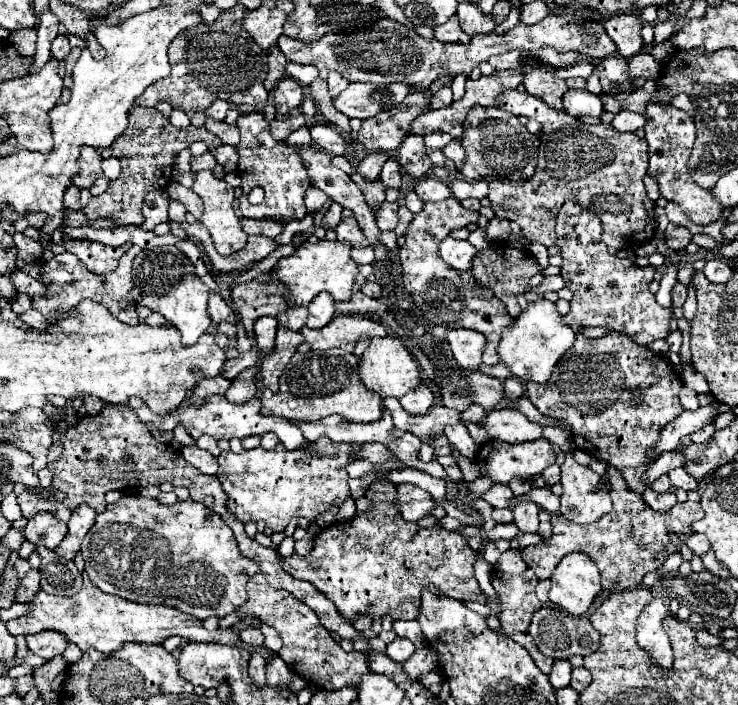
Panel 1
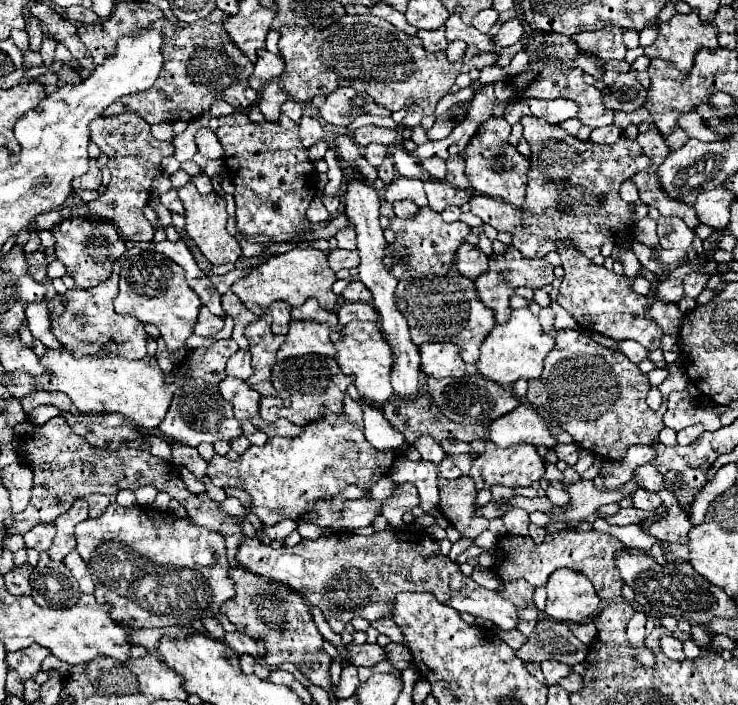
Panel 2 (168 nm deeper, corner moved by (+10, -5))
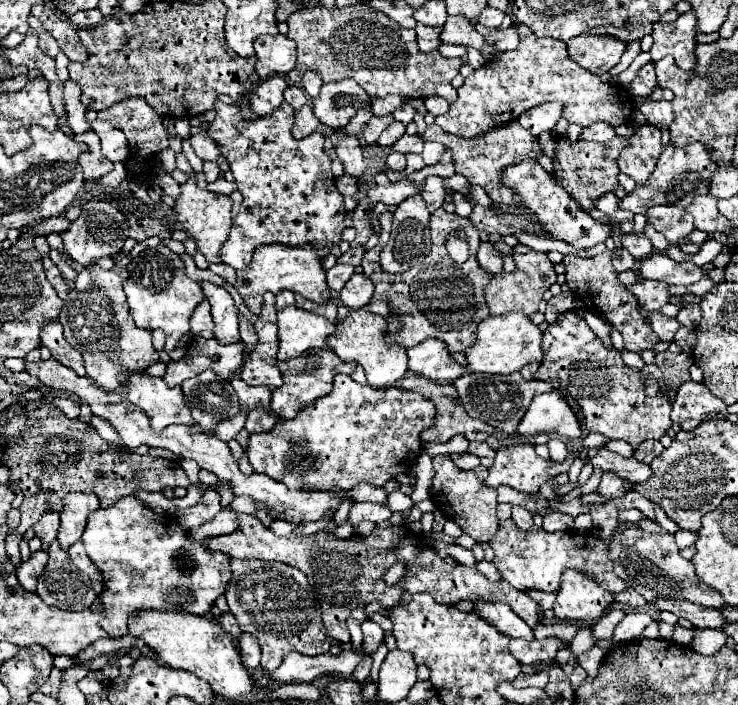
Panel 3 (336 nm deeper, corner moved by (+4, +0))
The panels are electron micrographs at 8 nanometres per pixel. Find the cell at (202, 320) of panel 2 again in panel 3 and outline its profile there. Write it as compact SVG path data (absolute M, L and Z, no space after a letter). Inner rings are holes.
M203 300L191 316L191 332L199 334L203 330L213 330L213 328L215 328L215 322L213 322L213 316L211 316L211 306L209 306L207 300Z

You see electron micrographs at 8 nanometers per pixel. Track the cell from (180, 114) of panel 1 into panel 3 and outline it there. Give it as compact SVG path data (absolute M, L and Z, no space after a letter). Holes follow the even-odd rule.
M195 132L189 142L201 160L217 160L221 156L219 144L215 144L215 140L207 132Z

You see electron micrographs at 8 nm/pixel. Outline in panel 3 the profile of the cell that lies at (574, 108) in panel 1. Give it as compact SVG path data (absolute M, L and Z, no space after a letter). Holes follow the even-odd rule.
M547 102L547 104L541 104L541 106L529 108L517 120L533 136L539 136L541 132L553 130L553 126L561 118L561 114L563 114L563 104L561 102Z

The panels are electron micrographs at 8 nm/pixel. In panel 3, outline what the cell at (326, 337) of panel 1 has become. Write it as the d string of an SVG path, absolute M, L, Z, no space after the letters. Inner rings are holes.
M289 306L277 312L279 360L289 360L311 348L327 348L327 338L335 334L335 324L307 310Z

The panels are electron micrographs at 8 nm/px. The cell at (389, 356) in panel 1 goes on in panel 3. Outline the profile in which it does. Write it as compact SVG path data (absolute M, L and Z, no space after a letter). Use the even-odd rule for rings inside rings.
M351 310L349 316L343 320L343 324L337 324L335 336L331 336L329 348L341 358L341 360L355 360L365 368L367 384L373 388L391 388L397 386L399 380L407 376L407 354L405 348L399 344L387 344L387 320L383 316L371 314L367 310Z

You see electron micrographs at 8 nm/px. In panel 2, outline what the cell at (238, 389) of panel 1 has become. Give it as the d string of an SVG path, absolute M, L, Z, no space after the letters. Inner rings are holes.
M239 349L237 353L233 353L233 357L227 363L227 375L247 381L253 375L253 369L251 369L249 361L251 361L251 353Z

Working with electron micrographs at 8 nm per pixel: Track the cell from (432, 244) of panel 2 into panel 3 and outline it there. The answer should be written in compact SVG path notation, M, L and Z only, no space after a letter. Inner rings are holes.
M439 208L431 214L431 254L425 258L425 262L421 266L411 268L407 272L391 274L379 266L379 254L389 240L393 212L381 214L379 222L381 222L379 242L375 248L365 252L361 266L363 266L363 272L375 284L375 294L373 294L367 310L373 314L383 314L383 318L387 318L387 308L391 308L391 312L395 312L395 316L399 314L399 320L401 320L399 324L403 324L403 332L397 334L397 332L391 332L391 320L389 320L387 342L397 342L403 348L411 348L427 338L439 338L439 340L447 342L451 352L465 352L467 348L471 348L477 340L479 322L489 318L489 308L485 304L483 290L485 290L485 284L491 280L491 274L483 272L483 268L479 268L477 258L475 258L475 252L481 242L479 230L471 224L469 218L461 218L457 214L447 214L443 208ZM453 232L461 232L469 244L471 256L463 264L455 264L445 248L447 236Z

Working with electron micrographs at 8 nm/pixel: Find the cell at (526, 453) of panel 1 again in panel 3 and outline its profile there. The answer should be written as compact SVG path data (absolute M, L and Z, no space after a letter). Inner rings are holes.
M521 442L521 444L501 446L497 450L495 462L489 468L485 484L491 488L505 484L519 492L533 494L539 492L539 486L545 484L551 476L557 476L561 472L563 468L559 464L537 456L535 444Z

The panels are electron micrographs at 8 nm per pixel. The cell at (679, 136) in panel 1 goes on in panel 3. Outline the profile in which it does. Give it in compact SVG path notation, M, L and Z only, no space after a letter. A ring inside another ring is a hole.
M643 124L635 130L629 146L619 156L619 170L631 176L637 184L647 184L655 164L663 152L661 132L651 124Z

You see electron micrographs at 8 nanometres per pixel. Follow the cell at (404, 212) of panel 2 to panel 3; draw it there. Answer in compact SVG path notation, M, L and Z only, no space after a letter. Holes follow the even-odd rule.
M421 196L403 200L403 204L399 204L395 210L391 238L381 252L381 268L385 268L387 272L405 272L407 268L421 264L427 258L431 247L429 220L430 212L423 204Z

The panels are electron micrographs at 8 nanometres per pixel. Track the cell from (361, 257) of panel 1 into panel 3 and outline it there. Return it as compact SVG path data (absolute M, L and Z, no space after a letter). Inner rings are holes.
M355 246L355 248L349 248L345 254L341 254L337 260L343 262L343 264L351 264L351 266L361 266L361 258L365 254L365 248L363 246Z

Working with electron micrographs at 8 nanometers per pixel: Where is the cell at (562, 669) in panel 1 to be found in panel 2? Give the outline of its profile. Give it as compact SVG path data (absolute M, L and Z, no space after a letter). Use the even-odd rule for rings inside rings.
M553 660L543 661L541 669L545 673L548 686L557 684L559 679L566 677L572 672L571 666Z

